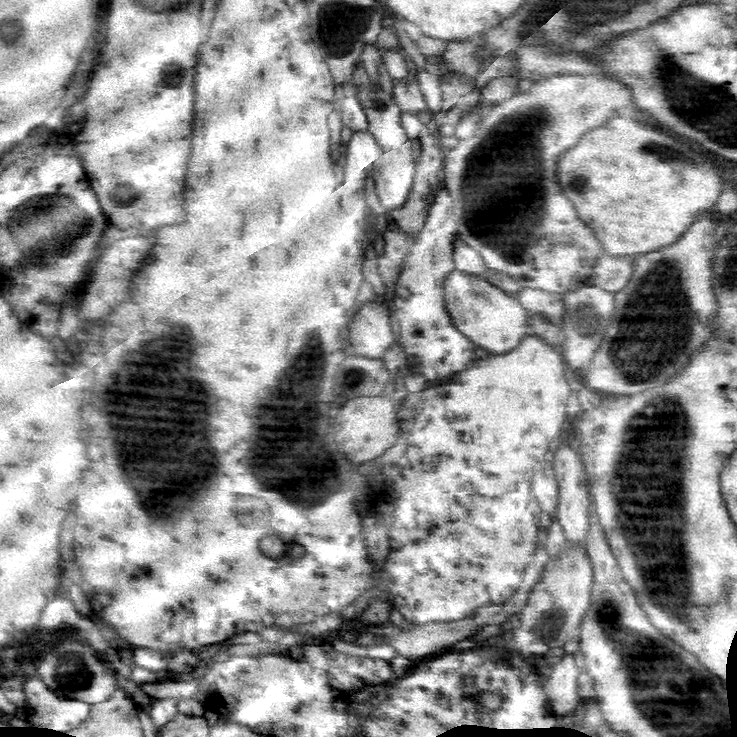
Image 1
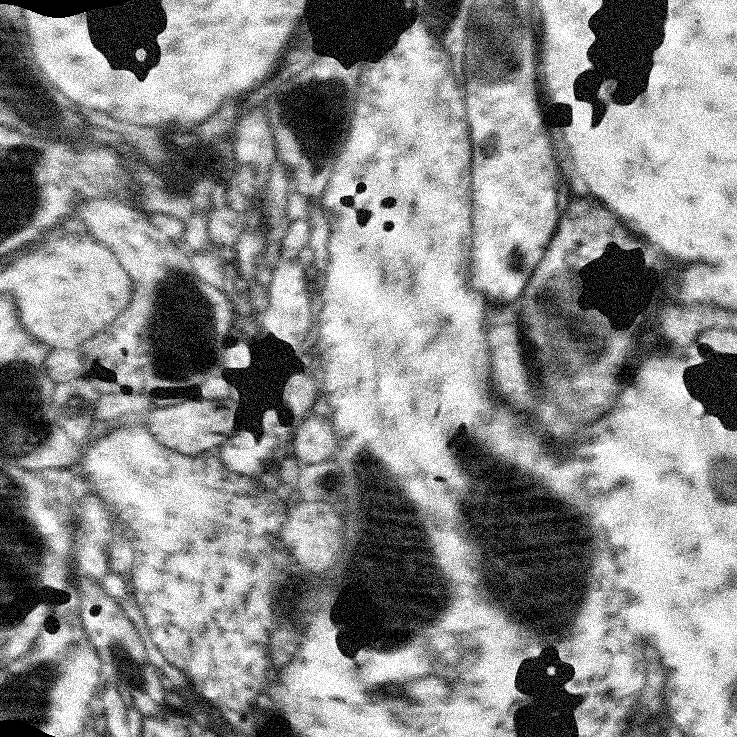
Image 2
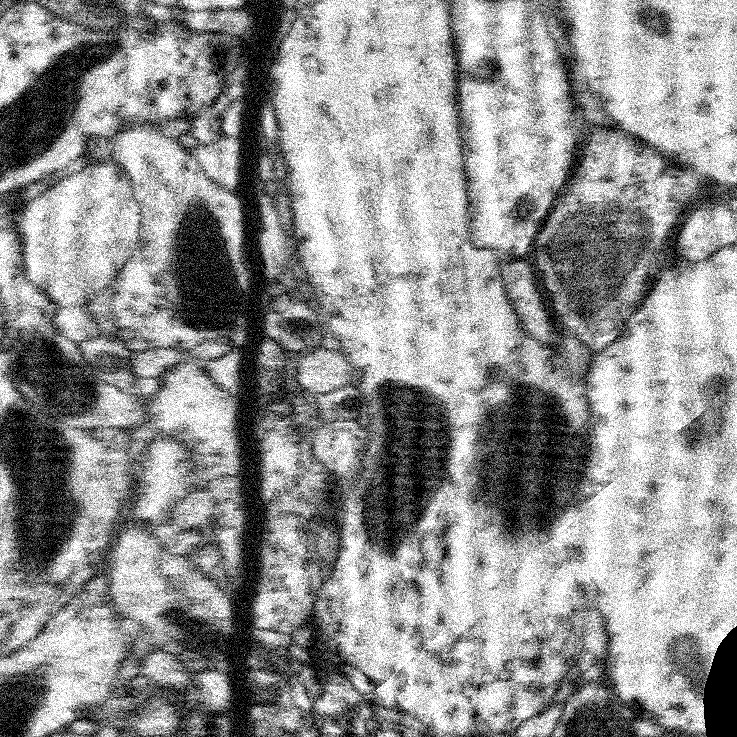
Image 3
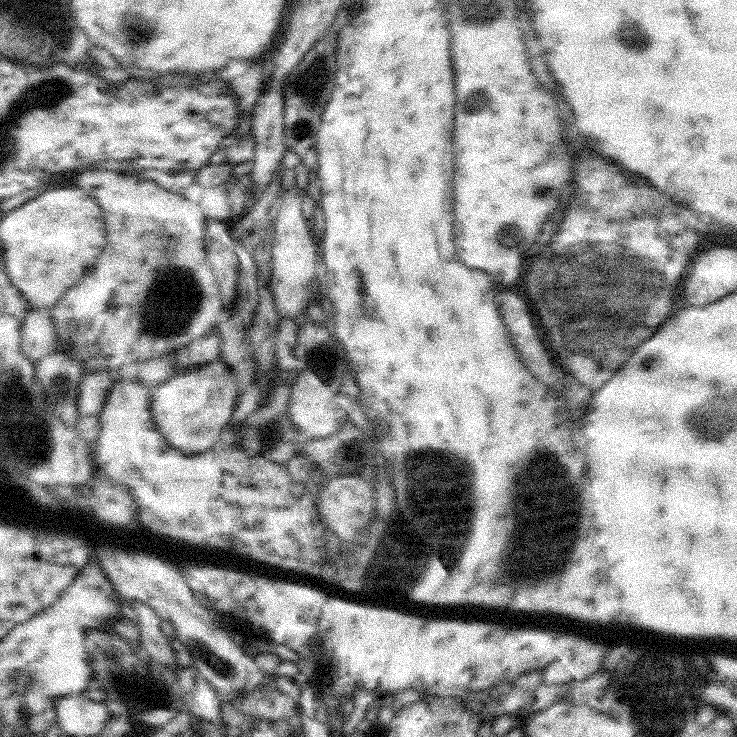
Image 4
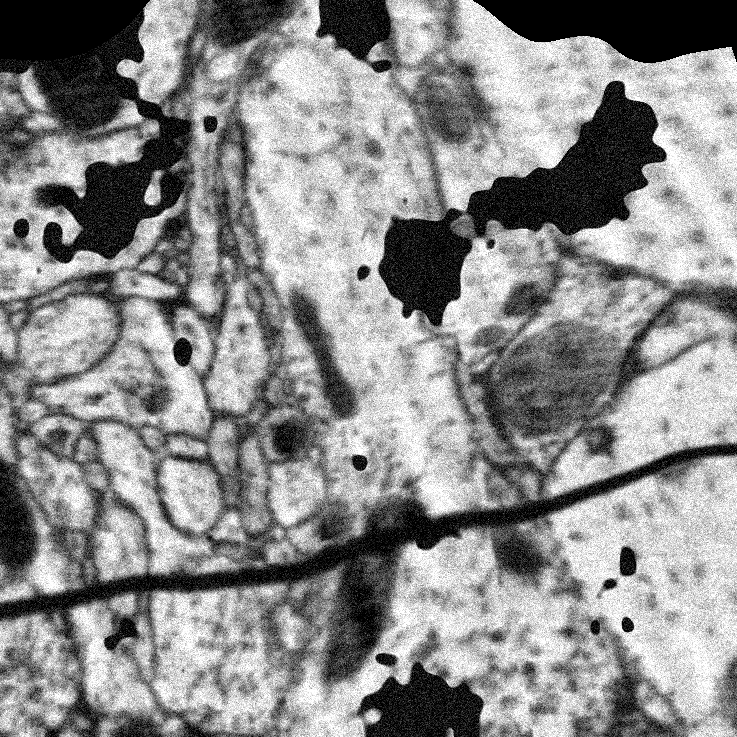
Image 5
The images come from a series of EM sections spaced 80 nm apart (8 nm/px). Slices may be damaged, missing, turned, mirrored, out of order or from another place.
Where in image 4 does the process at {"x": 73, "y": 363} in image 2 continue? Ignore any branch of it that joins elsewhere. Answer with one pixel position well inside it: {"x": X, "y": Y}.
{"x": 37, "y": 336}

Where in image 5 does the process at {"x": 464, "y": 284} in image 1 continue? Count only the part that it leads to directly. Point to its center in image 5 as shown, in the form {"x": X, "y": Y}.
{"x": 189, "y": 496}

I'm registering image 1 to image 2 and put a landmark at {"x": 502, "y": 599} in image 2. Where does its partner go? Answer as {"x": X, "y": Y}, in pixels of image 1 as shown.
{"x": 200, "y": 467}

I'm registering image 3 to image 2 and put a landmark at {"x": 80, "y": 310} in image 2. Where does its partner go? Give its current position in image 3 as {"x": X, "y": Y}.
{"x": 84, "y": 261}

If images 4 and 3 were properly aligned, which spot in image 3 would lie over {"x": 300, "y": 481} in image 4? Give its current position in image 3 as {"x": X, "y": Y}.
{"x": 302, "y": 426}

